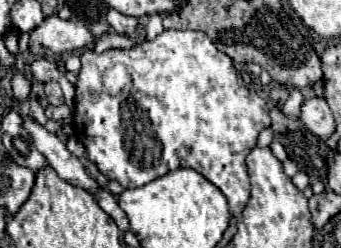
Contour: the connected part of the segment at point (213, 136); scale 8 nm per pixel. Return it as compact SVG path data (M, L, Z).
M174 29L132 49L110 49L100 55L86 49L80 59L82 67L76 83L74 133L86 147L88 159L106 177L118 181L124 189L136 189L168 171L190 167L224 193L234 217L242 215L250 197L244 157L250 147L256 145L258 133L270 127L270 111L266 101L242 83L228 55L220 53L200 31Z

